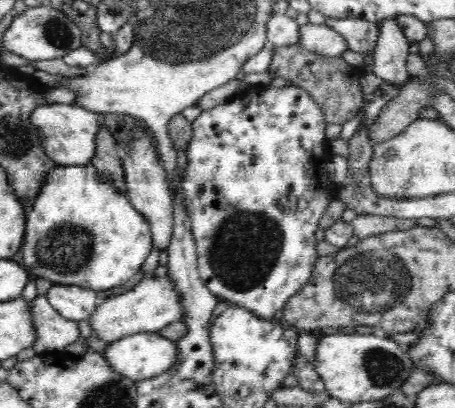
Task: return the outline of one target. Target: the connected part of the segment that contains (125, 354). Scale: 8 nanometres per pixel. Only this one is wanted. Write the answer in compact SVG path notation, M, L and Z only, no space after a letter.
M143 331L109 343L104 350L104 357L114 372L134 381L142 381L159 377L177 364L177 360L179 360L179 342L161 337L158 332Z

